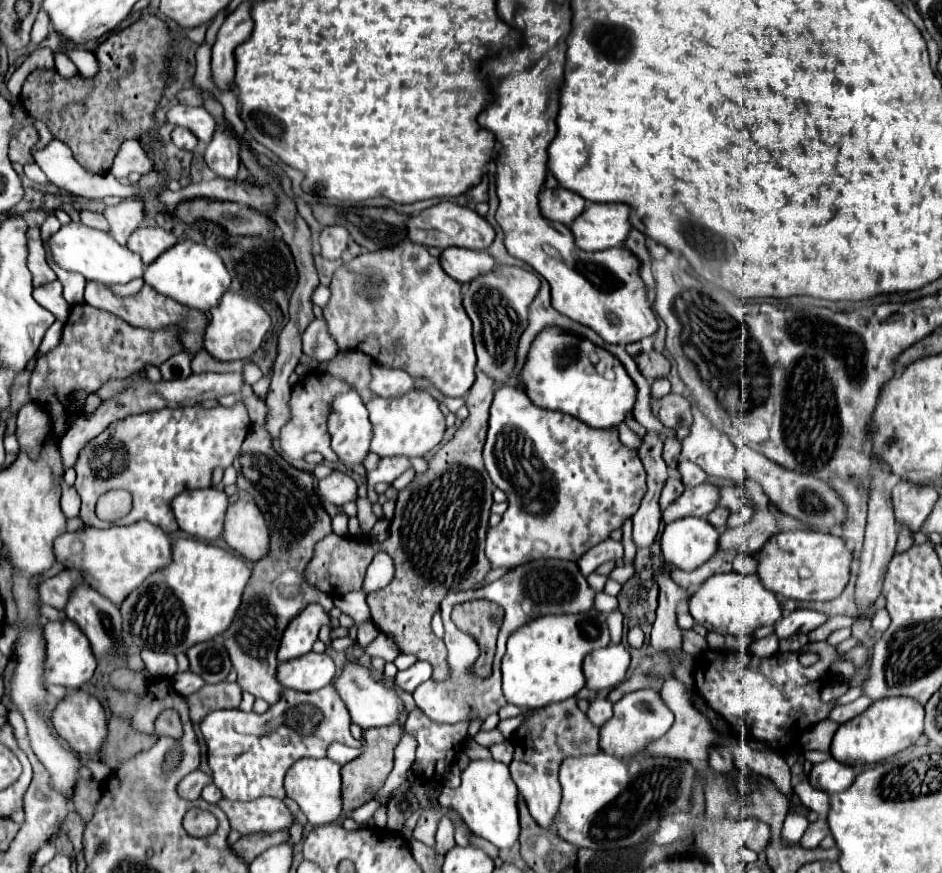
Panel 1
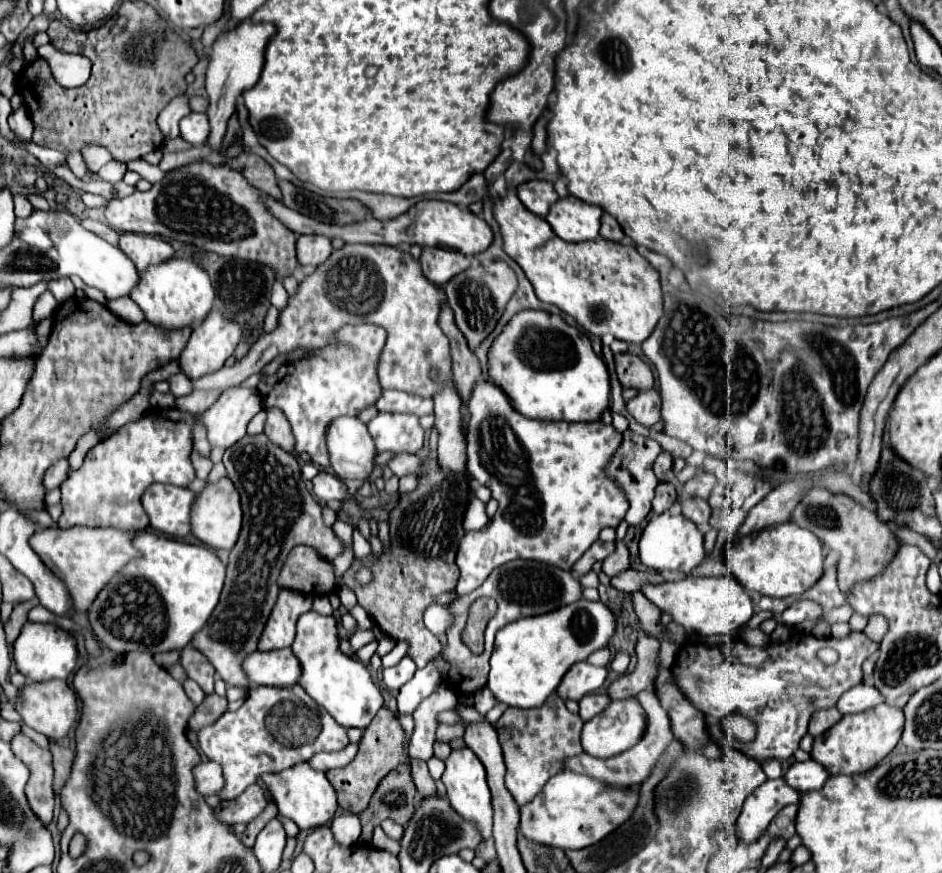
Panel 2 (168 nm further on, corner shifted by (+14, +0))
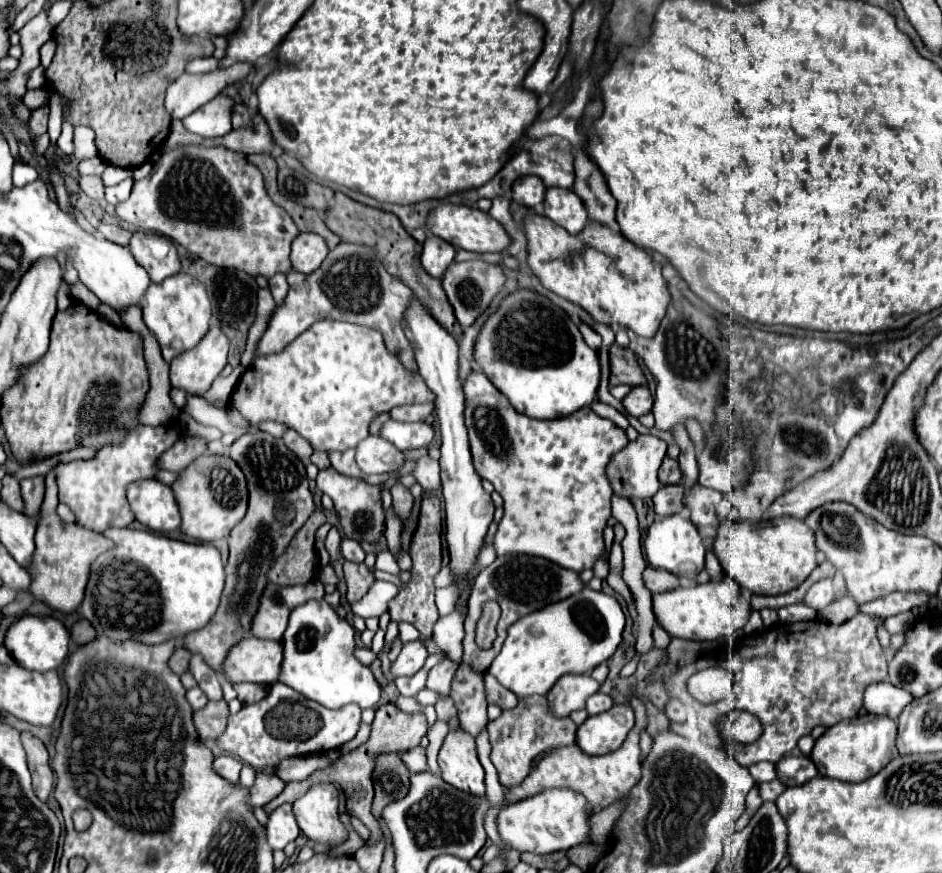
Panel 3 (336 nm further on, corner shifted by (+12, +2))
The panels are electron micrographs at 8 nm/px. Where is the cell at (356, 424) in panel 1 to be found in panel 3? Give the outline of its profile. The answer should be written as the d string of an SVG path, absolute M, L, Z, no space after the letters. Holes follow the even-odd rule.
M368 436L360 440L354 450L356 464L364 474L390 474L404 460L402 452L380 436Z

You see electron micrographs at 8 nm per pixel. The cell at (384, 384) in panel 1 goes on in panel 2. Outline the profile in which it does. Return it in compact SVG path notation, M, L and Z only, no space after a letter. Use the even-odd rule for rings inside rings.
M384 390L380 400L376 402L376 408L380 412L406 412L406 414L424 416L424 414L432 414L432 400L398 390Z

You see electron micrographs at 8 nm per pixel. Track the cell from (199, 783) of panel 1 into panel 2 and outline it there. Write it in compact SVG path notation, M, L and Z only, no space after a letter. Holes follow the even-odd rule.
M202 762L194 768L194 778L198 792L208 796L216 794L216 790L222 788L222 768L216 762Z

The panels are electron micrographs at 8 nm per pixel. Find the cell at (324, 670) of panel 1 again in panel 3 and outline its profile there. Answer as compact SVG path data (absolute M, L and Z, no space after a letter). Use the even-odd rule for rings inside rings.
M244 638L232 652L228 652L228 660L224 660L224 676L236 682L256 682L256 684L274 684L278 682L282 668L282 644L260 640L260 638Z

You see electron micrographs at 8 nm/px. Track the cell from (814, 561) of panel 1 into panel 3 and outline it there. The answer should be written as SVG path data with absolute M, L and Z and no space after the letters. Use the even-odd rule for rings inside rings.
M774 518L770 520L764 528L750 528L748 522L732 522L724 520L722 526L718 526L718 536L714 540L714 552L720 558L724 574L736 580L742 588L750 590L752 594L786 594L794 588L798 588L810 572L818 566L816 562L816 542L814 542L814 532L796 518Z

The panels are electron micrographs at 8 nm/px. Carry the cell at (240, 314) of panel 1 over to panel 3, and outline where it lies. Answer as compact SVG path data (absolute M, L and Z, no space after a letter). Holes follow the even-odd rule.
M212 326L196 348L176 356L170 362L172 386L182 388L188 394L202 396L226 366L228 350L230 340L218 326Z

